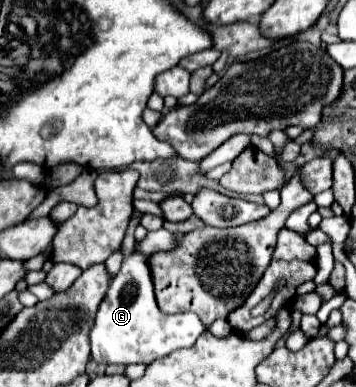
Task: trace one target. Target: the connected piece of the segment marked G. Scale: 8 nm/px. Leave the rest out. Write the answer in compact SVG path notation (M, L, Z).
M135 249L129 257L123 259L121 271L113 277L111 287L97 311L95 327L91 331L91 355L97 363L105 365L149 365L157 357L165 357L177 349L191 347L205 329L207 327L195 313L165 315L157 307L149 257Z

